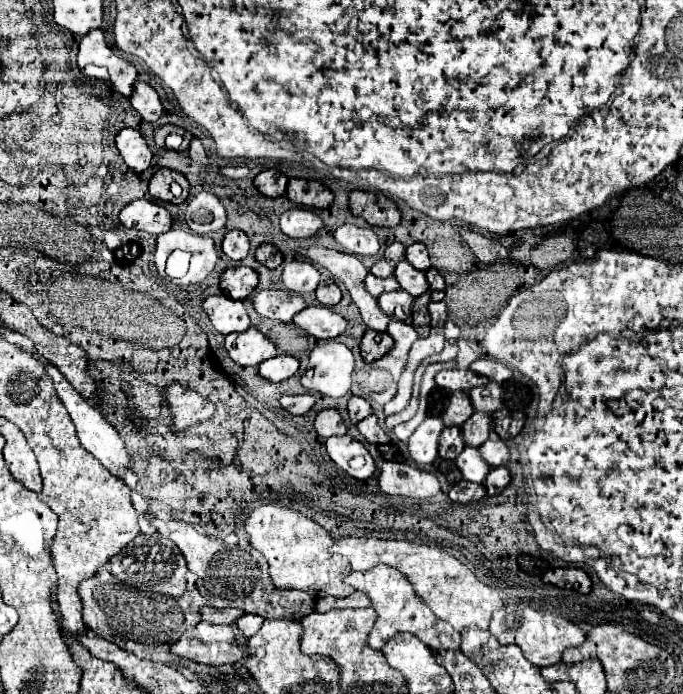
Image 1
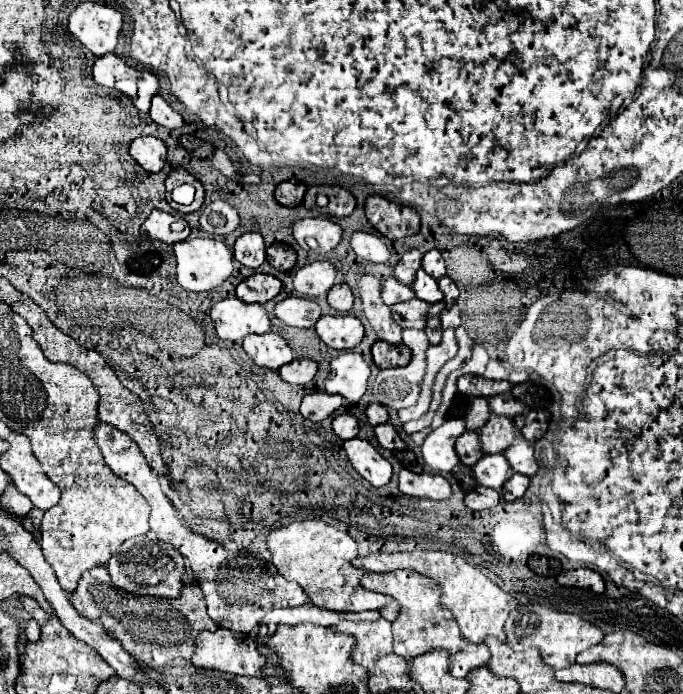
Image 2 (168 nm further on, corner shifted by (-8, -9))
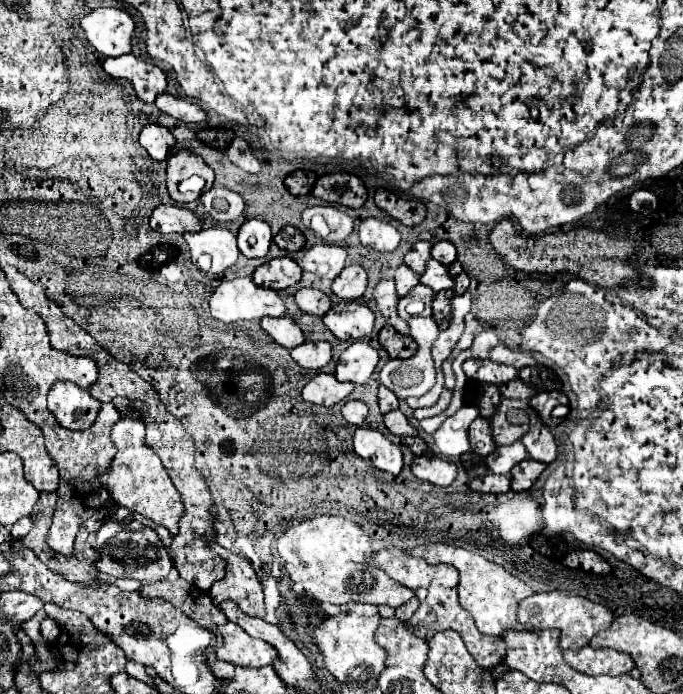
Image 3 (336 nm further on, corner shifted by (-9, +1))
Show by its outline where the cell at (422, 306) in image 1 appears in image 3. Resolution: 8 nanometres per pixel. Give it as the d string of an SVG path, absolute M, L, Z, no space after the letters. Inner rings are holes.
M443 290L433 300L433 318L439 324L441 330L449 326L451 320L451 298L455 296L455 290Z

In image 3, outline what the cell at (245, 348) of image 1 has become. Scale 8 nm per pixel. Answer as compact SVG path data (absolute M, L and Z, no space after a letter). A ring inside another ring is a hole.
M283 316L283 318L263 318L261 326L281 346L295 348L295 346L305 342L305 336L303 336L301 328L291 320L293 318L287 318L287 316Z

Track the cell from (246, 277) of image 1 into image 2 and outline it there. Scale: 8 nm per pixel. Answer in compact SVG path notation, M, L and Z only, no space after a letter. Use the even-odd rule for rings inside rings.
M252 274L244 278L238 288L236 296L246 304L264 304L272 300L282 290L282 282L270 274Z

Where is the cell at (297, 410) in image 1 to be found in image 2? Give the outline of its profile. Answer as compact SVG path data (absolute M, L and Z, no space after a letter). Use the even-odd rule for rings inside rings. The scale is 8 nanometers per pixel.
M314 392L304 396L300 404L300 414L312 422L322 422L332 412L336 412L342 406L342 396L330 396L326 392Z

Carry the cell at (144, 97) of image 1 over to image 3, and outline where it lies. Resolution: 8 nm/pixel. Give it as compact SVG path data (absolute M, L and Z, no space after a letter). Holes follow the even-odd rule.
M167 92L159 94L159 98L155 100L155 106L161 112L165 112L165 114L181 120L181 122L203 122L203 120L209 118L207 112L201 110L197 104L187 102L185 98L175 98L175 96L167 94Z

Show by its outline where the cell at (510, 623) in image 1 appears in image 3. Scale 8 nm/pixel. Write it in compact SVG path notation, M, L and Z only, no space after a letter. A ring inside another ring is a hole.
M545 592L545 594L535 594L529 596L521 602L519 606L519 622L525 628L559 628L561 630L561 648L573 648L579 650L585 644L589 644L589 640L611 626L613 622L613 612L603 606L603 604L595 604L583 596L571 596L571 594L563 594L563 592Z

